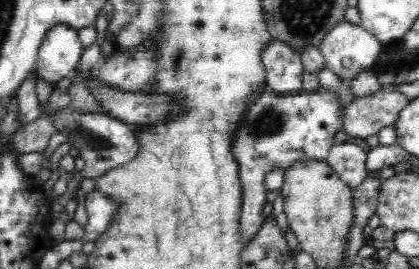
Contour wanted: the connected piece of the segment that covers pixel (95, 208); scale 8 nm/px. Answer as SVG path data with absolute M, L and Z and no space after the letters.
M96 189L86 194L84 205L88 220L83 227L85 234L81 240L84 243L95 242L97 236L108 227L109 219L115 207L113 207L112 201L108 201L104 194L97 193Z

